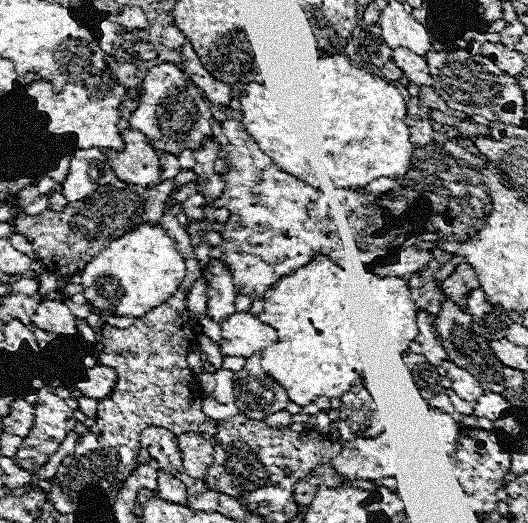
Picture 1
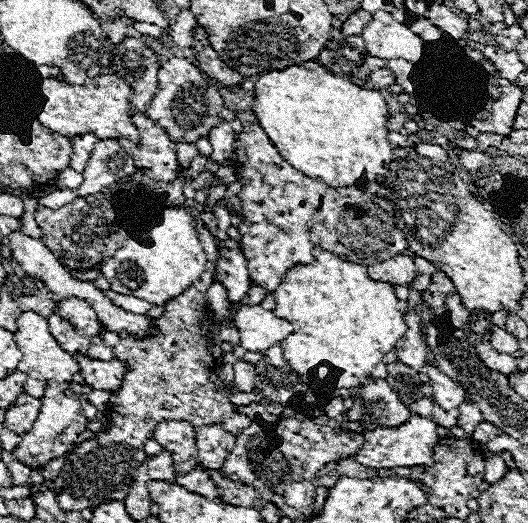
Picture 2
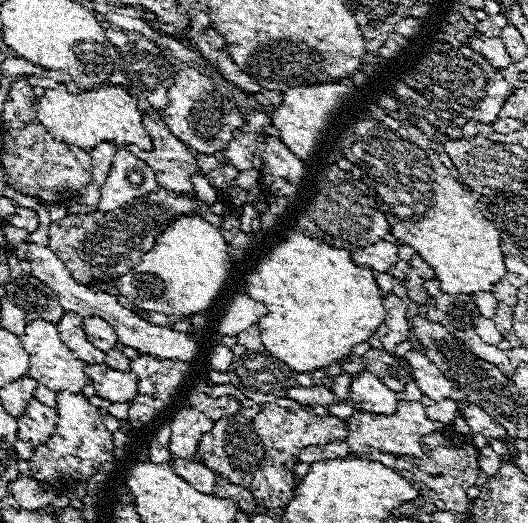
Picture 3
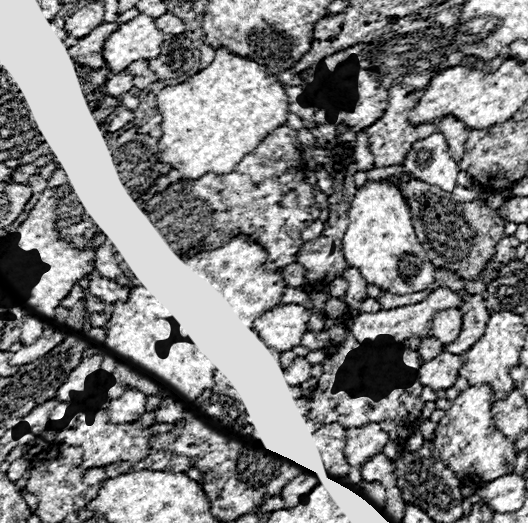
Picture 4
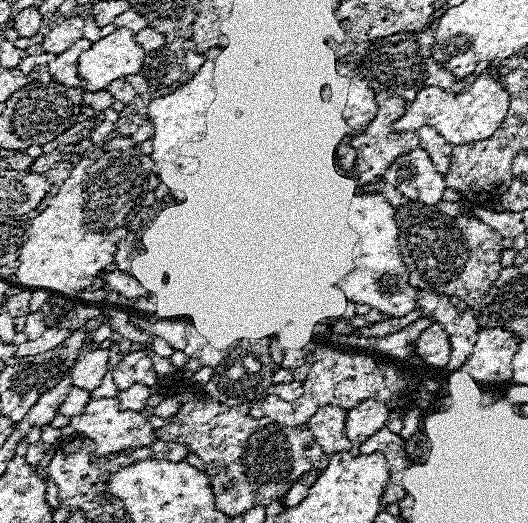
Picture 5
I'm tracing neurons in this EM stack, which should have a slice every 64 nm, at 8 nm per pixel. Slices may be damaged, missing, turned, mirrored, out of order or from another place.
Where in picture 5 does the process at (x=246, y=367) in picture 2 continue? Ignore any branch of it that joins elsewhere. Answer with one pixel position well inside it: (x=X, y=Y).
(x=293, y=357)

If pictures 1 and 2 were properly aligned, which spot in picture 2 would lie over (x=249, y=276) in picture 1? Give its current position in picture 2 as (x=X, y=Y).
(x=263, y=270)

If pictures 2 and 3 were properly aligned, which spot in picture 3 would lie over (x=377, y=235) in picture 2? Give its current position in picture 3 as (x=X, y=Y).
(x=356, y=219)

